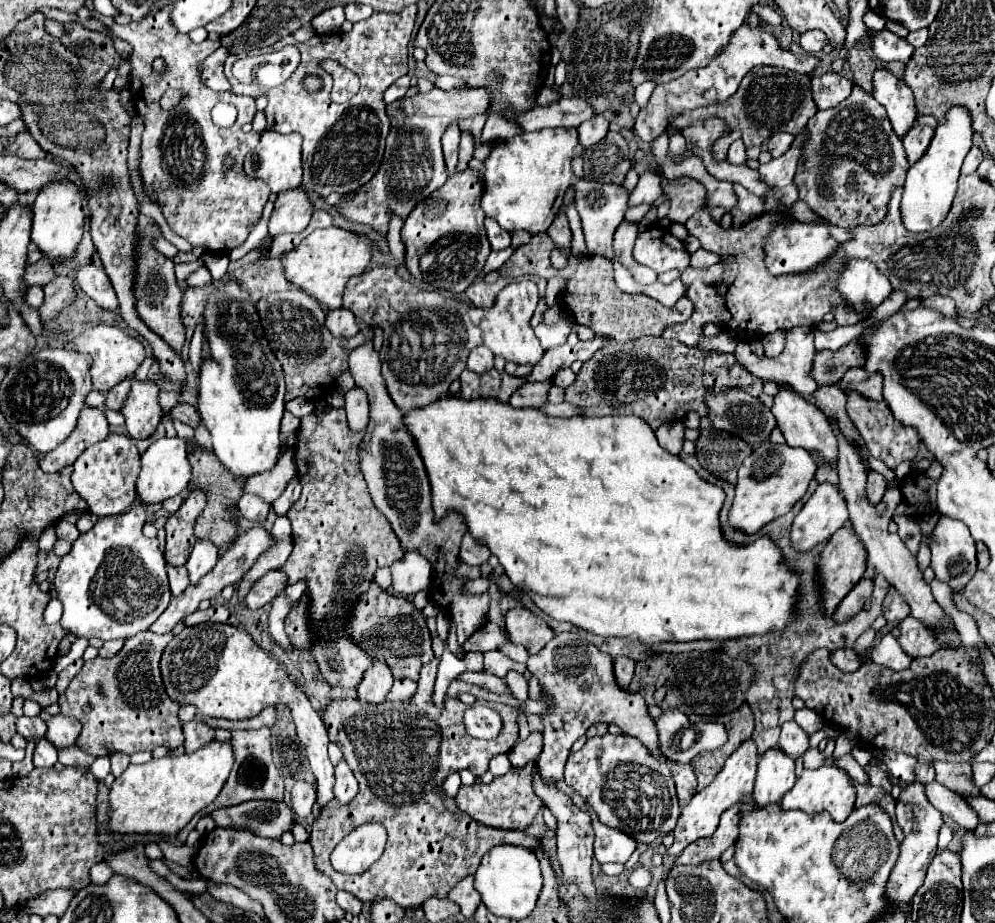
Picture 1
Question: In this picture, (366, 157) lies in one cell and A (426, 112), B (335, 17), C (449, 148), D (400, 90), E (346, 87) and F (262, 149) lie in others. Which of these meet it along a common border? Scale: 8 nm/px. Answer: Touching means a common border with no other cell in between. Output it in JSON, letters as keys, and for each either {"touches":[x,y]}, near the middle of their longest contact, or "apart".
{"A":{"touches":[383,154]},"B":{"touches":[327,33]},"C":"apart","D":{"touches":[388,86]},"E":{"touches":[332,79]},"F":{"touches":[301,147]}}

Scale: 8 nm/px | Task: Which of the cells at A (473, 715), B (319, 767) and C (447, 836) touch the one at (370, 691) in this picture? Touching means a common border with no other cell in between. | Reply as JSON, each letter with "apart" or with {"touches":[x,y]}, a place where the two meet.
{"A":"apart","B":"apart","C":{"touches":[368,702]}}

